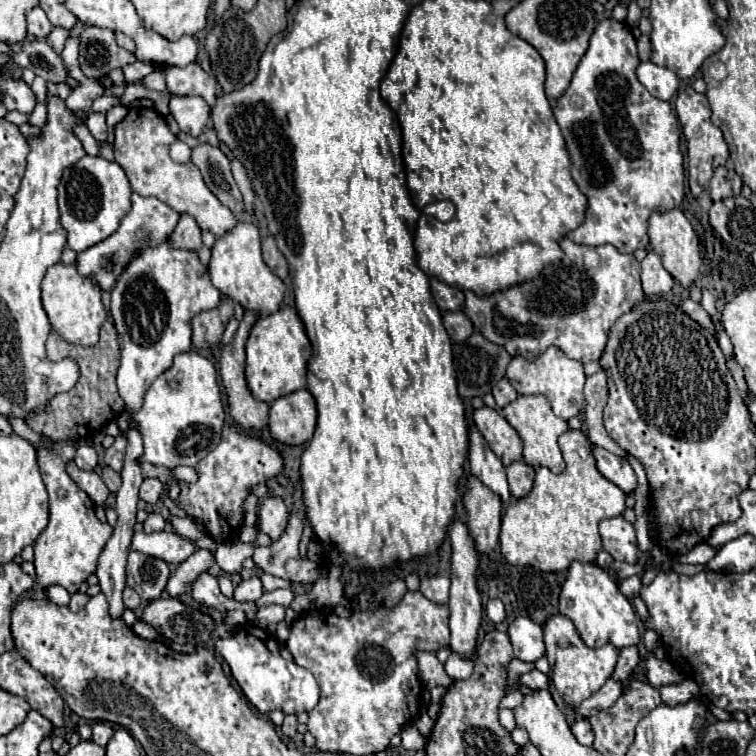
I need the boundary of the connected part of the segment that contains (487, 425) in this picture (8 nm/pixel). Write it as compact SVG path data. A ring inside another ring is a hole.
M484 407L474 411L474 423L488 441L490 449L498 455L498 459L502 459L504 465L522 459L522 439L510 427L510 423L500 417L494 409Z

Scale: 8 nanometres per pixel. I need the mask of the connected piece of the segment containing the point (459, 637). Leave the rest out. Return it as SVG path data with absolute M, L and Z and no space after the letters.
M456 519L450 527L450 541L452 541L452 585L450 585L450 649L464 655L472 657L476 649L476 637L478 637L478 627L482 623L482 597L476 589L476 567L478 567L478 555L474 549L474 541L470 537L468 525L460 519Z

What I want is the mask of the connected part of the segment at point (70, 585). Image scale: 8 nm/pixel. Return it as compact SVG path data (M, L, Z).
M56 443L54 451L40 449L38 463L42 481L48 489L50 497L50 523L34 541L34 589L46 591L50 585L60 585L68 593L76 593L80 585L94 573L98 567L98 555L110 539L112 527L108 523L100 523L94 515L94 503L90 497L68 477L64 465L74 457L76 449L70 443Z

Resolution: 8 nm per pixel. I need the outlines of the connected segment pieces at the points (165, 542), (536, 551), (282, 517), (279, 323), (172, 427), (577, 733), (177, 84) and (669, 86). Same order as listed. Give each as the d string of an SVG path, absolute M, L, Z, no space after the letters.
M158 531L158 533L134 533L130 549L152 555L172 565L180 565L196 551L190 539L176 535L174 531Z
M568 429L564 435L560 435L558 445L560 445L562 457L566 461L566 469L560 475L556 475L556 473L548 471L546 467L538 467L532 491L522 499L512 501L502 515L500 549L502 549L504 559L510 565L534 567L540 571L566 571L572 561L592 563L596 559L598 551L602 549L600 535L598 535L598 523L608 517L618 517L626 509L626 505L624 505L626 493L598 473L596 461L592 455L592 445L582 431Z
M266 497L260 503L258 509L258 529L266 533L272 541L278 541L278 537L284 533L288 525L288 511L284 507L284 501L278 497Z
M284 305L276 313L258 317L246 343L246 379L252 395L260 401L272 403L282 395L304 389L306 365L310 357L312 357L312 345L306 335L304 323L294 307Z
M196 351L176 355L174 365L150 385L142 409L134 415L144 439L142 459L168 469L176 465L196 465L218 445L224 417L222 393L212 361Z
M578 719L578 721L572 725L572 733L574 733L574 737L576 737L582 745L592 745L592 743L594 743L594 731L592 731L588 719Z
M190 63L188 67L167 67L165 78L170 95L200 95L206 99L210 108L214 107L218 91L216 79L204 73L196 63Z
M644 61L636 69L638 81L660 101L670 101L674 93L678 91L678 77L660 65L654 65L652 61Z

